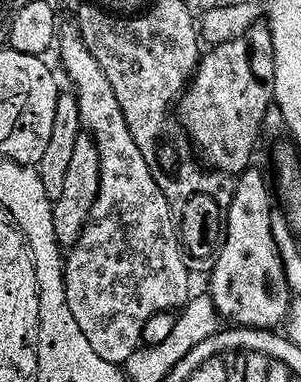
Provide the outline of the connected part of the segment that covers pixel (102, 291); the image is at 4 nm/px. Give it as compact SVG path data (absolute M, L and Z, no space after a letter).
M95 98L95 102L83 102L79 109L83 130L93 136L99 134L121 134L122 138L107 138L98 143L99 148L99 195L87 217L79 239L70 247L65 258L65 284L67 303L73 312L73 320L85 333L85 340L92 345L93 352L101 359L118 366L126 365L132 352L142 343L142 332L149 318L157 313L182 309L192 297L191 274L187 271L188 259L179 245L179 237L169 212L169 200L161 192L145 156L127 134L125 116L121 105L111 98Z

